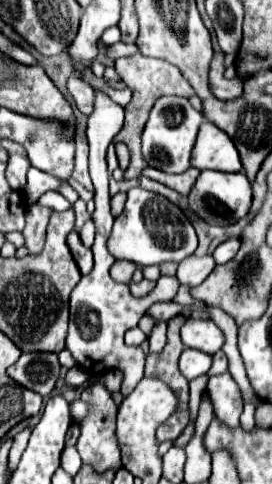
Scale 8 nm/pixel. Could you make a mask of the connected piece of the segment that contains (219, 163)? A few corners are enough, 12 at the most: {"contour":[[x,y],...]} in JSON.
{"contour":[[204,121],[192,167],[238,173],[242,163],[232,139]]}

